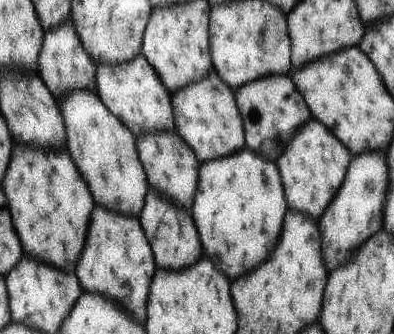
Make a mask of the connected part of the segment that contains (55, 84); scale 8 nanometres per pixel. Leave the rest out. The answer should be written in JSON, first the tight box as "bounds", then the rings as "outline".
{"bounds":[38,20,97,103],"outline":[[[72,20],[64,21],[60,27],[48,31],[48,33],[43,33],[43,35],[42,49],[40,49],[40,55],[38,55],[38,69],[40,69],[40,75],[46,83],[46,87],[56,97],[56,103],[66,91],[74,91],[74,89],[92,89],[97,93],[97,63],[84,51],[82,43],[76,35]]]}

